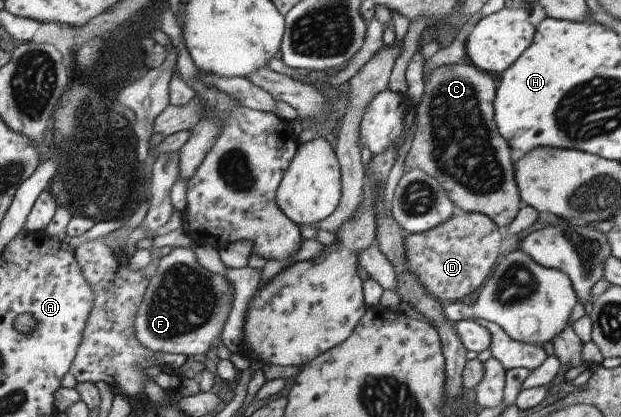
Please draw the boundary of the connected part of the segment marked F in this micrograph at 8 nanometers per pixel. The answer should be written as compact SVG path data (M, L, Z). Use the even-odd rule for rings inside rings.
M175 246L159 259L155 274L148 280L142 294L137 314L133 321L134 336L138 344L147 350L169 352L169 354L196 355L209 350L209 346L219 339L220 330L232 307L234 289L222 273L213 273L197 264L190 249Z

